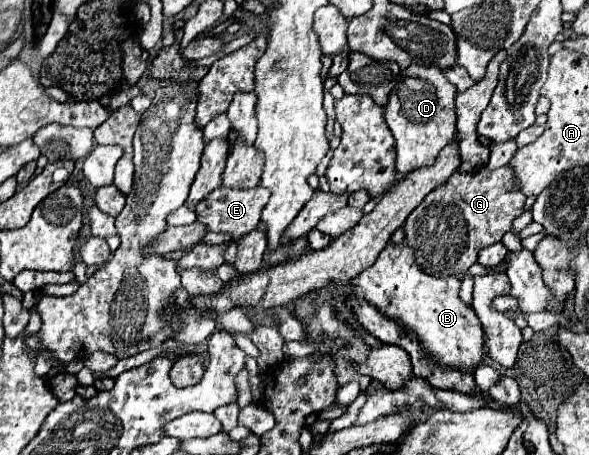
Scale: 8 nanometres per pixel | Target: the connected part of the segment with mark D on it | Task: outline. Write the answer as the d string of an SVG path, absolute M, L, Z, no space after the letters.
M411 64L401 68L399 80L385 104L385 120L397 140L397 172L409 174L419 166L431 166L439 150L453 142L455 128L455 94L457 88L443 76L439 66Z

